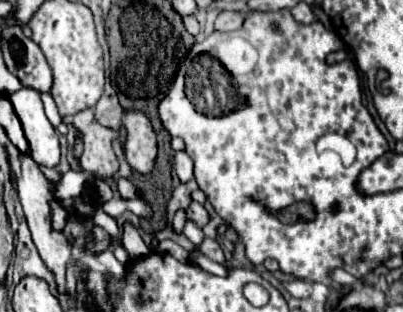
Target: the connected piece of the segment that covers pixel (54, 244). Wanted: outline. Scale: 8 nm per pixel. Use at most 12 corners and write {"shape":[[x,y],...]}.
{"shape":[[19,154],[19,198],[45,266],[65,292],[71,244],[51,226],[55,184]]}

